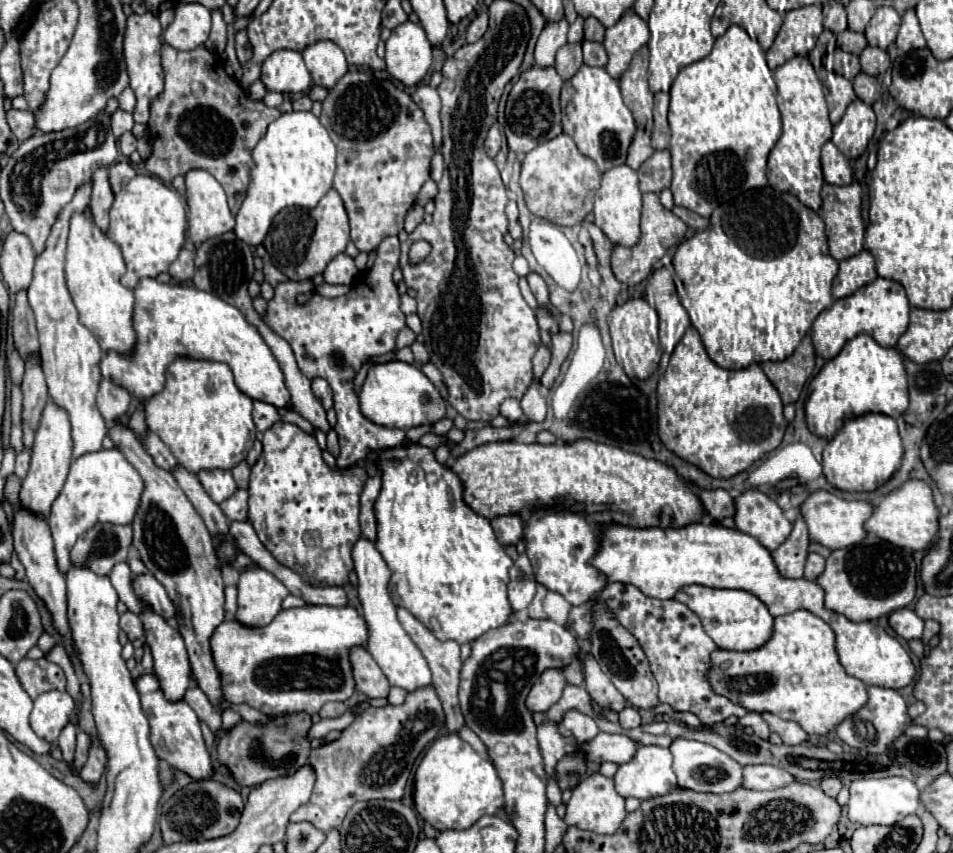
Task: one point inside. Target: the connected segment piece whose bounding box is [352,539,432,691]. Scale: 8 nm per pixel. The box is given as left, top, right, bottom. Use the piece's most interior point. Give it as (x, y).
(400, 660)

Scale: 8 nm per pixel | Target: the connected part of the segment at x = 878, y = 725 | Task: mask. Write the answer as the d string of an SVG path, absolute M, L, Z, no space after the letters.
M868 687L868 695L870 695L870 701L858 713L842 721L836 727L836 733L850 747L868 751L870 755L880 755L890 749L896 737L904 735L904 731L910 727L910 715L908 715L908 705L898 690Z

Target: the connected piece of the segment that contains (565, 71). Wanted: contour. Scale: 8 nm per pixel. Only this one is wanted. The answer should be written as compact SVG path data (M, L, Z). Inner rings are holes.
M568 43L558 49L556 53L556 71L562 79L570 79L580 67L582 67L582 45L580 43Z

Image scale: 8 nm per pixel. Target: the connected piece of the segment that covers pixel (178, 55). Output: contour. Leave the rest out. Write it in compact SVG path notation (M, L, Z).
M162 45L162 51L160 51L160 53L162 53L162 69L164 69L164 91L162 91L160 97L156 97L156 101L152 101L152 105L150 105L148 133L150 133L150 139L152 139L152 155L148 157L148 161L144 161L144 165L146 165L146 169L148 169L148 173L156 175L156 177L162 179L164 183L172 183L172 179L174 179L176 175L186 175L190 169L204 169L204 171L212 173L212 175L222 183L222 187L224 187L224 191L226 191L226 195L228 195L228 205L230 205L232 213L236 215L238 209L240 209L240 205L242 205L242 201L244 201L244 197L246 197L246 189L248 189L248 181L250 181L250 171L252 171L252 165L254 165L254 161L252 161L252 149L254 149L254 145L260 141L260 137L266 133L266 127L268 127L274 119L280 117L280 111L266 107L262 101L252 101L252 99L242 91L242 87L240 87L232 77L226 75L224 65L222 65L222 63L218 61L218 57L214 57L212 53L208 53L208 59L206 59L206 55L202 55L202 53L198 53L198 55L194 57L194 51L178 51L178 49L172 49L170 45Z

